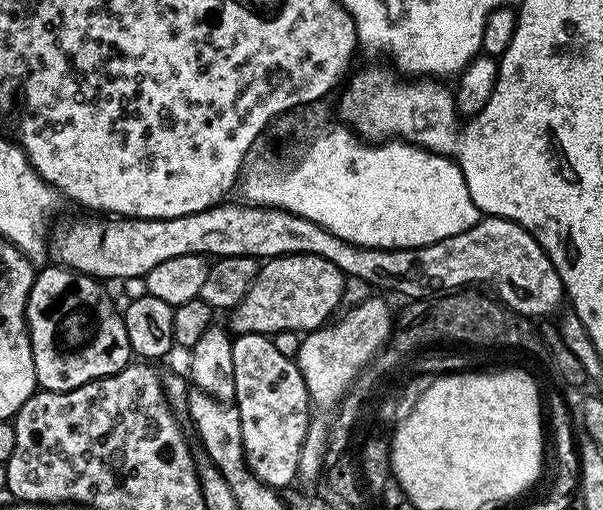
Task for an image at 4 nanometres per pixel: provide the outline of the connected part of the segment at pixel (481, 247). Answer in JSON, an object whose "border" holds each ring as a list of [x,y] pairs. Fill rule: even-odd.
{"border":[[[221,202],[214,208],[207,208],[198,214],[190,214],[182,218],[170,218],[169,220],[133,220],[131,218],[92,218],[96,220],[68,220],[65,224],[57,223],[51,229],[50,235],[46,241],[46,252],[50,257],[53,256],[57,265],[65,268],[72,268],[76,272],[81,272],[87,276],[94,276],[101,282],[109,282],[108,280],[136,280],[148,275],[150,270],[154,270],[154,266],[159,266],[162,262],[170,262],[170,258],[182,258],[183,256],[202,256],[205,258],[219,258],[222,256],[255,256],[257,261],[263,262],[272,260],[275,256],[293,256],[294,254],[318,254],[318,258],[326,258],[330,262],[334,262],[334,266],[338,266],[338,270],[344,272],[345,277],[356,280],[361,280],[364,284],[373,284],[376,288],[393,288],[400,296],[409,296],[415,302],[424,302],[433,294],[440,294],[443,288],[460,288],[463,284],[489,284],[494,291],[497,292],[499,299],[503,301],[508,308],[514,312],[518,312],[523,316],[529,318],[537,318],[536,316],[544,316],[540,318],[548,318],[552,311],[559,306],[560,300],[565,299],[564,283],[558,278],[558,270],[554,270],[554,266],[550,262],[550,258],[542,250],[542,246],[537,240],[532,237],[530,233],[521,225],[514,223],[513,220],[507,220],[501,216],[484,216],[476,223],[470,230],[462,230],[462,234],[454,234],[450,238],[442,238],[442,242],[434,242],[427,244],[421,248],[362,248],[357,244],[346,242],[342,238],[338,238],[338,234],[330,234],[330,230],[326,230],[322,226],[318,226],[312,220],[302,218],[293,212],[287,212],[281,208],[265,208],[258,204],[250,204],[247,202],[239,202],[240,204],[228,204],[229,202]]]}

